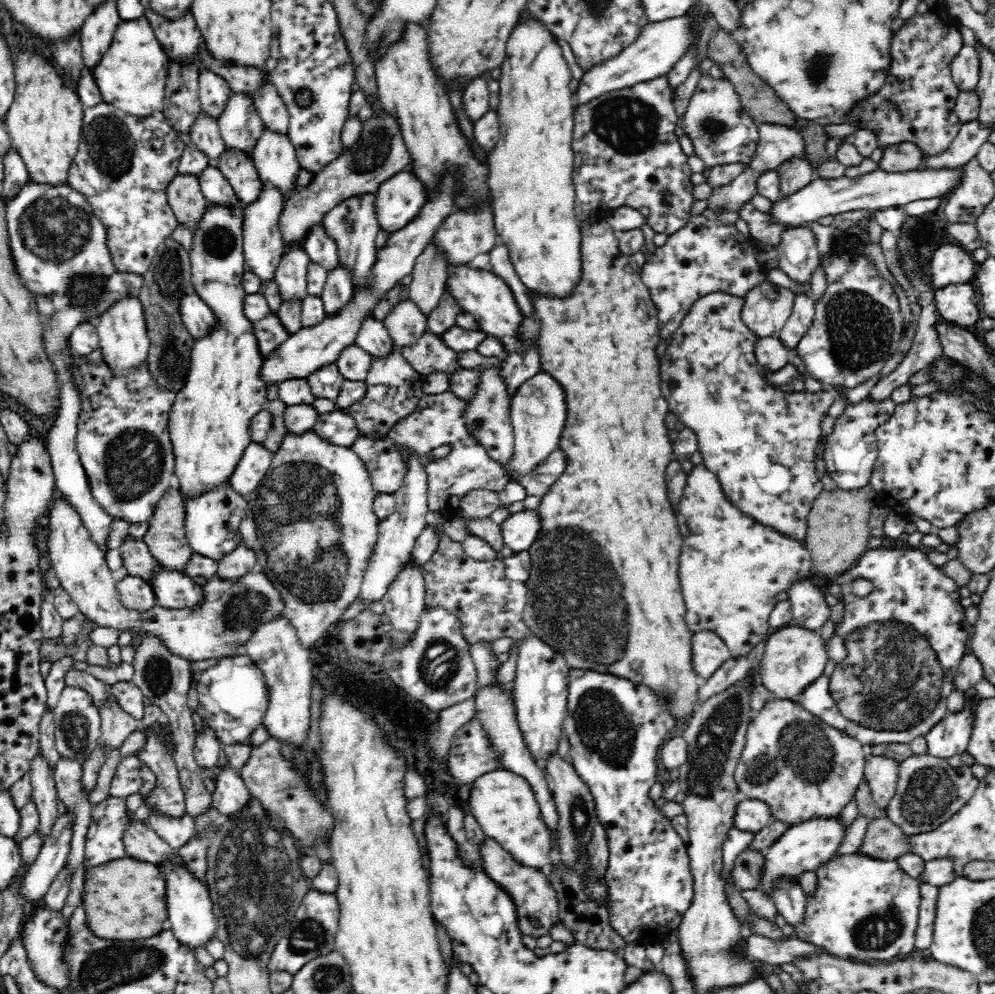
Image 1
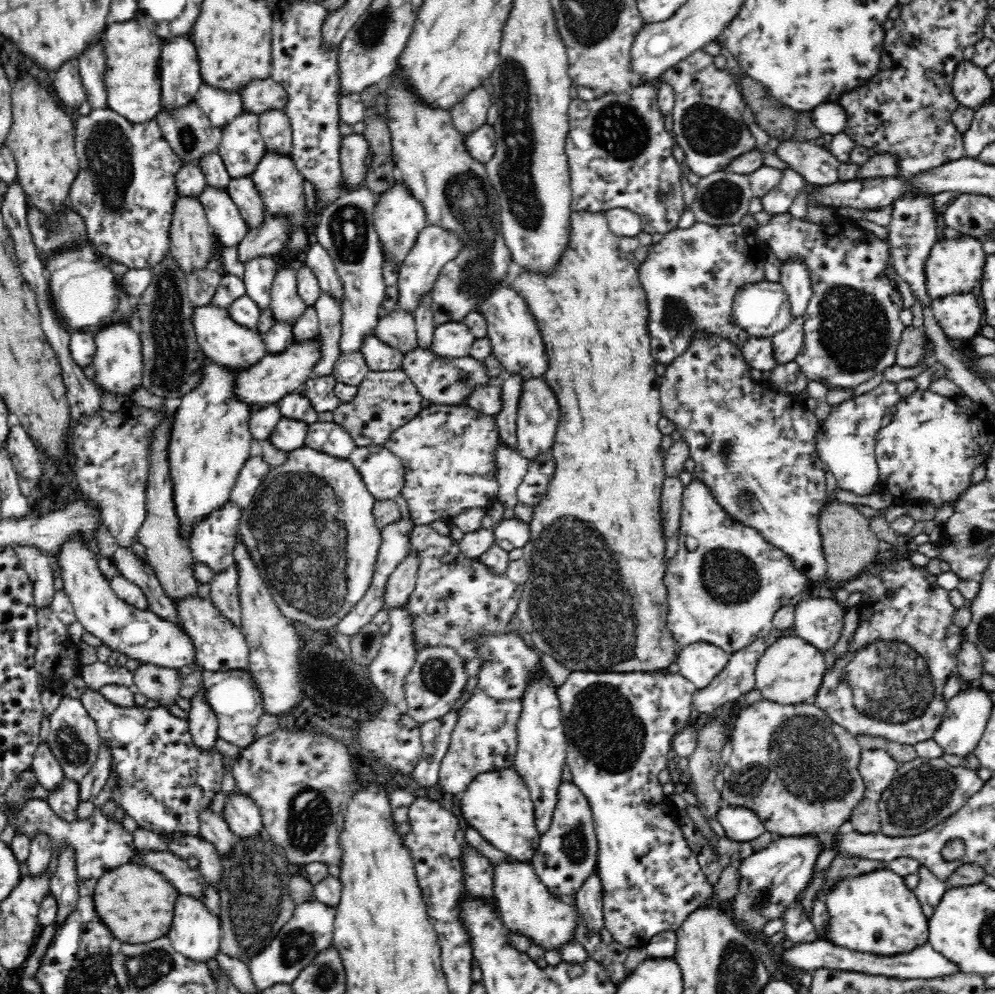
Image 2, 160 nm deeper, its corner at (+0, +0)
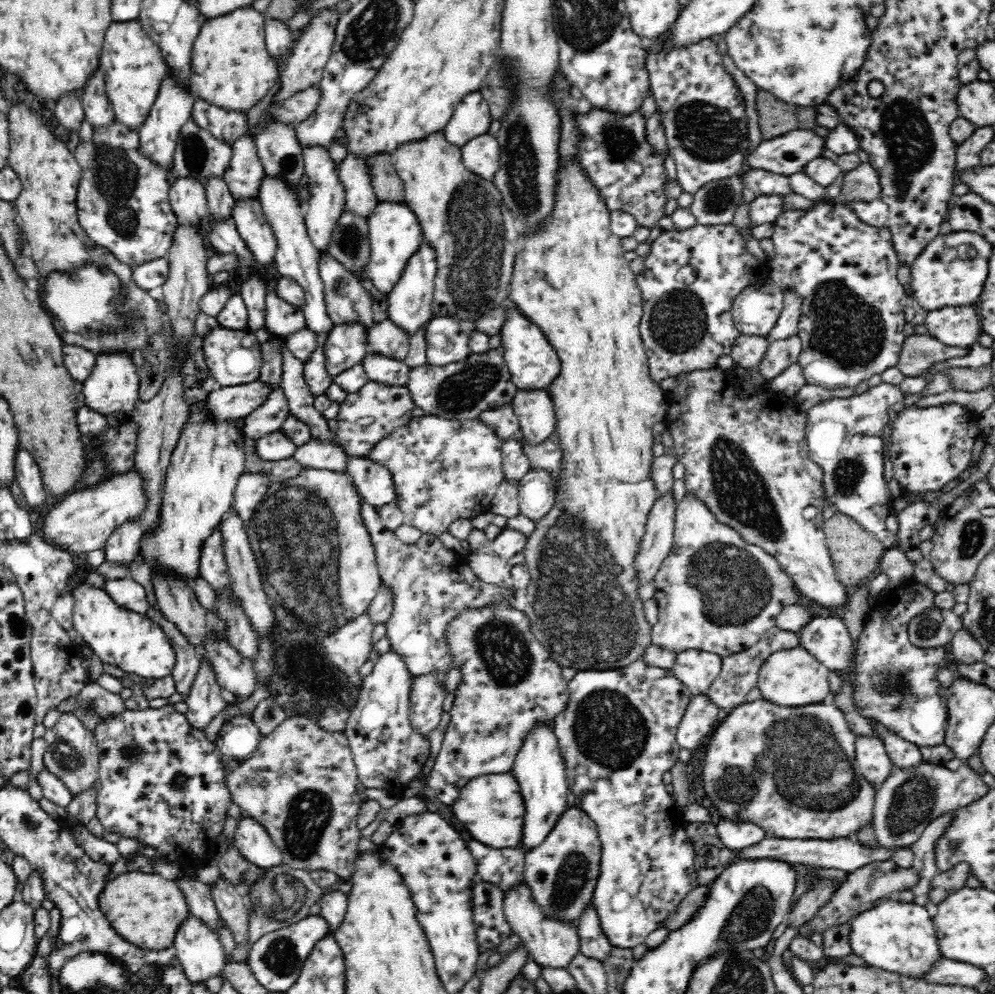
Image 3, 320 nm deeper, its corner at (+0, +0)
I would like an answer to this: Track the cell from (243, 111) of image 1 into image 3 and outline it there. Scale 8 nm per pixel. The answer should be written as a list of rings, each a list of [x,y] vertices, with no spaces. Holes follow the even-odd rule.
[[[250,132],[234,142],[231,150],[232,162],[223,178],[230,195],[236,204],[238,201],[256,199],[260,194],[260,186],[262,186],[265,173],[257,156],[255,140]]]

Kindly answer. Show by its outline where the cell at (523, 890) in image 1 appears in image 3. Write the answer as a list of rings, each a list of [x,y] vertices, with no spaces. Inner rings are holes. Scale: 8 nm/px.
[[[524,885],[512,890],[504,898],[504,914],[513,934],[518,934],[521,942],[527,948],[529,957],[534,959],[540,968],[568,968],[569,962],[580,953],[579,936],[576,923],[562,923],[542,916],[542,909],[538,908],[532,899],[530,889]]]

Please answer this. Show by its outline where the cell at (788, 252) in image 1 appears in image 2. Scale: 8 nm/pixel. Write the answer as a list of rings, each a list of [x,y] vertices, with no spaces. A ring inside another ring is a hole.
[[[788,261],[782,264],[779,278],[779,284],[789,298],[790,317],[802,317],[813,294],[813,281],[806,265],[800,261]]]

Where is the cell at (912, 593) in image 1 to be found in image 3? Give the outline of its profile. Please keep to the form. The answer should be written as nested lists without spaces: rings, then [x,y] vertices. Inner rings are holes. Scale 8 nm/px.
[[[906,578],[902,580],[897,585],[890,585],[883,592],[878,594],[878,600],[869,606],[869,611],[866,613],[864,620],[864,629],[858,638],[856,643],[857,648],[857,663],[856,663],[856,672],[855,672],[855,680],[856,680],[856,692],[854,694],[854,703],[856,703],[856,707],[859,709],[860,714],[865,716],[866,718],[871,718],[871,720],[875,720],[880,724],[883,724],[890,732],[895,732],[900,738],[907,740],[908,742],[917,744],[919,747],[921,746],[938,746],[945,744],[945,734],[948,724],[948,709],[946,698],[944,697],[944,693],[946,693],[946,688],[939,682],[939,680],[935,677],[937,671],[941,667],[947,667],[950,664],[950,655],[948,651],[948,647],[942,648],[917,648],[910,643],[909,635],[908,635],[908,624],[910,620],[914,618],[914,616],[918,616],[920,612],[924,612],[926,608],[932,608],[934,606],[934,594],[935,592],[928,589],[926,585],[920,584],[914,580],[914,578]]]

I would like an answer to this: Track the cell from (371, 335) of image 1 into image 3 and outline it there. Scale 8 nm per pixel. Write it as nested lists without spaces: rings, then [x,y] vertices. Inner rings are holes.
[[[370,352],[361,363],[370,381],[386,387],[406,387],[408,384],[410,367],[404,361]]]

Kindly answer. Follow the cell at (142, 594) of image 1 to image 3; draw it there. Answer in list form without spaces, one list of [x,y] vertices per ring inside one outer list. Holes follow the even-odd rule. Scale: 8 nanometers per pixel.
[[[132,578],[120,580],[107,580],[104,582],[102,589],[110,595],[110,598],[118,604],[118,606],[146,615],[149,609],[148,600],[144,587]]]

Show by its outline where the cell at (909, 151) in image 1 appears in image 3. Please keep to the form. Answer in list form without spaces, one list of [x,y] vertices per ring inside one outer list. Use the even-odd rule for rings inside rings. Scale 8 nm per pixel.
[[[861,163],[852,171],[845,172],[839,200],[847,204],[860,204],[879,199],[881,185],[876,170],[868,163]]]

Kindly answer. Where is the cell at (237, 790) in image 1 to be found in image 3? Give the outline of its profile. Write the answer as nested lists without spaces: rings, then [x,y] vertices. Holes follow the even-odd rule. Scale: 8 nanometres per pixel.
[[[244,817],[238,821],[234,846],[251,865],[262,870],[282,865],[282,853],[268,831],[256,819]]]

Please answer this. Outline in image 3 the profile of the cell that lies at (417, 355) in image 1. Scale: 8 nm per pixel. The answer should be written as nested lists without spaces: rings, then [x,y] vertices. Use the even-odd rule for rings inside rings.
[[[503,346],[488,348],[486,352],[470,353],[468,358],[437,367],[422,365],[409,370],[407,389],[414,406],[421,408],[428,416],[442,417],[452,422],[480,420],[484,411],[510,405],[517,386],[511,381],[503,359]]]

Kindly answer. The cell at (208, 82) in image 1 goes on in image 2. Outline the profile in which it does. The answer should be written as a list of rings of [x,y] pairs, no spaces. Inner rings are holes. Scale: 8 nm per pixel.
[[[204,82],[198,89],[194,101],[210,119],[212,126],[219,129],[231,123],[239,114],[246,112],[238,93],[226,93]]]

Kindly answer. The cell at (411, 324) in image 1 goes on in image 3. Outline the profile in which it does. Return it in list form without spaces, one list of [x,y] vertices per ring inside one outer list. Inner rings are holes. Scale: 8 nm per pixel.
[[[387,318],[369,328],[368,350],[378,356],[402,361],[408,354],[410,337]]]

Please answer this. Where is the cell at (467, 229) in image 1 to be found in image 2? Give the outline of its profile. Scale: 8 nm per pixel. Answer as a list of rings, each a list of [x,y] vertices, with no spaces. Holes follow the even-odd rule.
[[[428,226],[420,231],[414,246],[398,268],[398,299],[396,309],[402,309],[413,316],[424,295],[431,294],[440,277],[442,266],[460,252],[460,239],[456,233],[450,233],[438,226]]]

